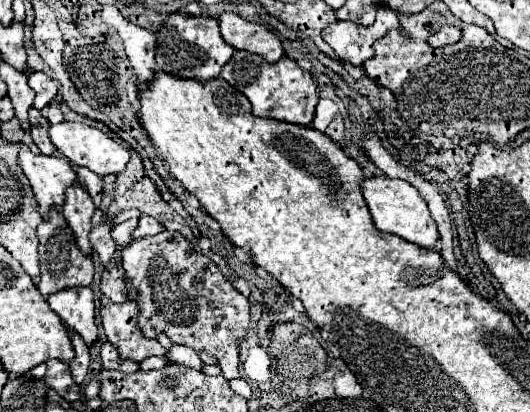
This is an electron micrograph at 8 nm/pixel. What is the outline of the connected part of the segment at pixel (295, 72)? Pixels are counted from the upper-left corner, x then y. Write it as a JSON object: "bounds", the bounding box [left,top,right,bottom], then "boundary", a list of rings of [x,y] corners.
{"bounds":[220,50,318,126],"boundary":[[[236,50],[234,56],[224,64],[220,76],[250,100],[254,116],[274,118],[274,120],[302,124],[302,126],[308,126],[314,118],[318,94],[316,94],[316,84],[312,80],[312,74],[302,70],[288,56],[282,56],[278,62],[270,64],[256,54]]]}

